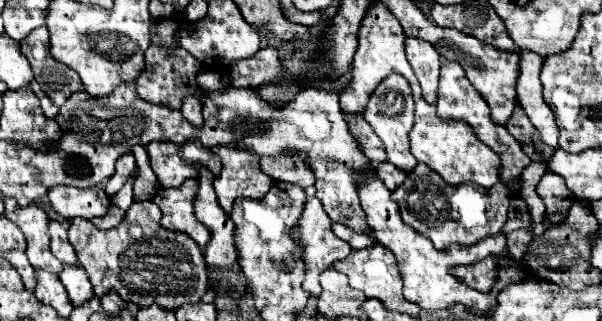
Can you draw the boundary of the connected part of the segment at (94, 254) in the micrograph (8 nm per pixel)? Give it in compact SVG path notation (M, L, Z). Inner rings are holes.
M150 200L132 204L122 224L112 230L98 230L96 226L92 226L90 220L82 218L72 220L68 240L78 254L80 266L88 272L88 278L94 286L94 294L98 298L110 292L118 292L122 300L136 304L136 286L132 286L132 278L140 274L140 258L144 258L144 254L156 254L156 242L164 242L164 230L160 230L158 224L160 208Z

